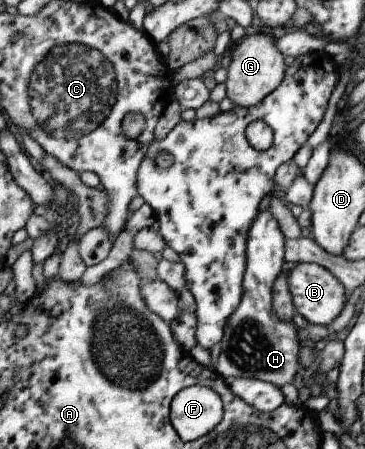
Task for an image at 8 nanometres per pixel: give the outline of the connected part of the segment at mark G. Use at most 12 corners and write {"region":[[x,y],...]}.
{"region":[[267,31],[230,54],[226,97],[242,108],[279,85],[286,68]]}

